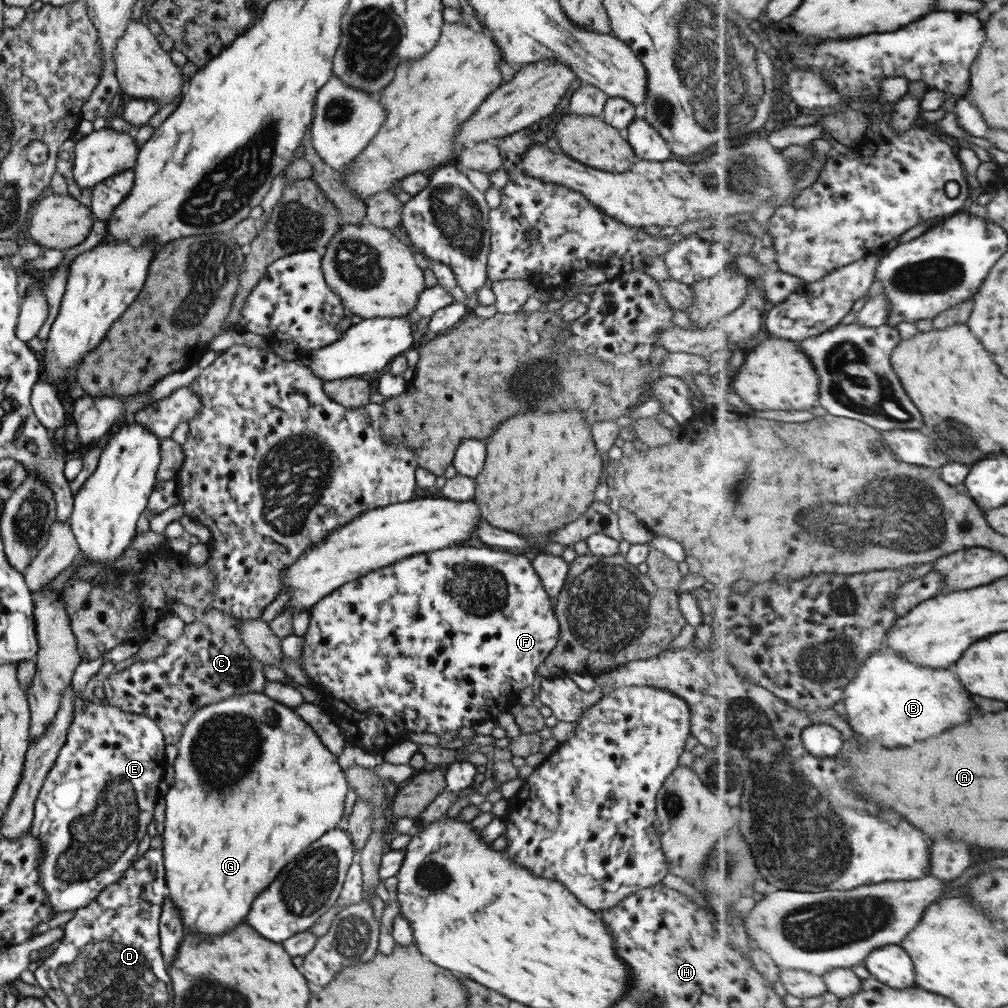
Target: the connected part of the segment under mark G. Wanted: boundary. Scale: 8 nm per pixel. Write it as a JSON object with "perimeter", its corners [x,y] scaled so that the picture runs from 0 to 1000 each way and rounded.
{"perimeter":[[[246,687],[231,689],[223,694],[195,703],[181,722],[176,738],[176,748],[172,760],[172,777],[162,790],[164,797],[161,829],[161,856],[164,877],[167,881],[166,890],[179,905],[179,914],[183,925],[209,925],[211,931],[229,923],[234,917],[241,915],[247,905],[249,893],[255,885],[259,885],[280,859],[292,852],[301,843],[313,834],[320,826],[332,821],[340,807],[340,793],[344,786],[344,776],[340,765],[334,757],[334,751],[329,748],[313,729],[313,726],[291,705],[291,702],[280,699],[277,695],[267,692],[264,688]]]}

